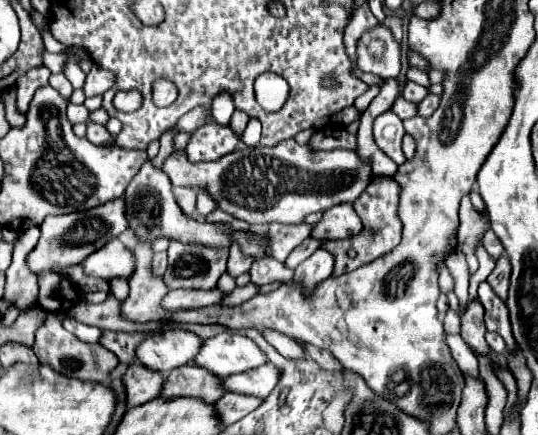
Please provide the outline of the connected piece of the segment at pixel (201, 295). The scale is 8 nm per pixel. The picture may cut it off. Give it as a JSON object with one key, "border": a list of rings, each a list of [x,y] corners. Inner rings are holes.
{"border":[[[169,290],[161,300],[161,306],[169,312],[189,310],[191,306],[215,306],[225,294],[215,290]]]}

